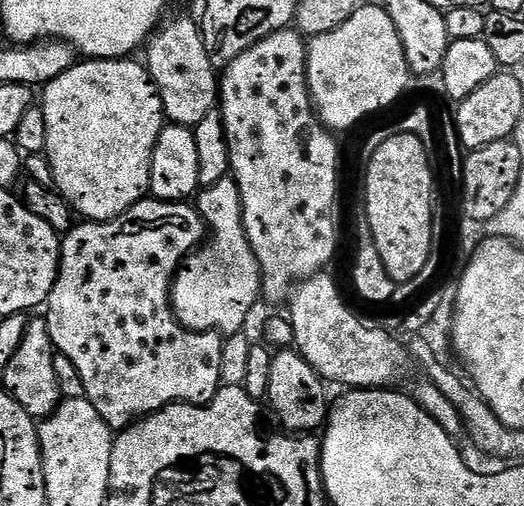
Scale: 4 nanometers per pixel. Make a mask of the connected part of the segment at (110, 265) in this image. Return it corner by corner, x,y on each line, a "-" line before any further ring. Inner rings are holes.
151,196
113,222
85,221
63,235
60,271
46,303
50,340
78,368
84,397
98,408
98,416
113,432
177,402
205,406
221,387
224,338
215,330
187,330
172,310
172,279
180,263
205,238
206,223
195,205
159,202

